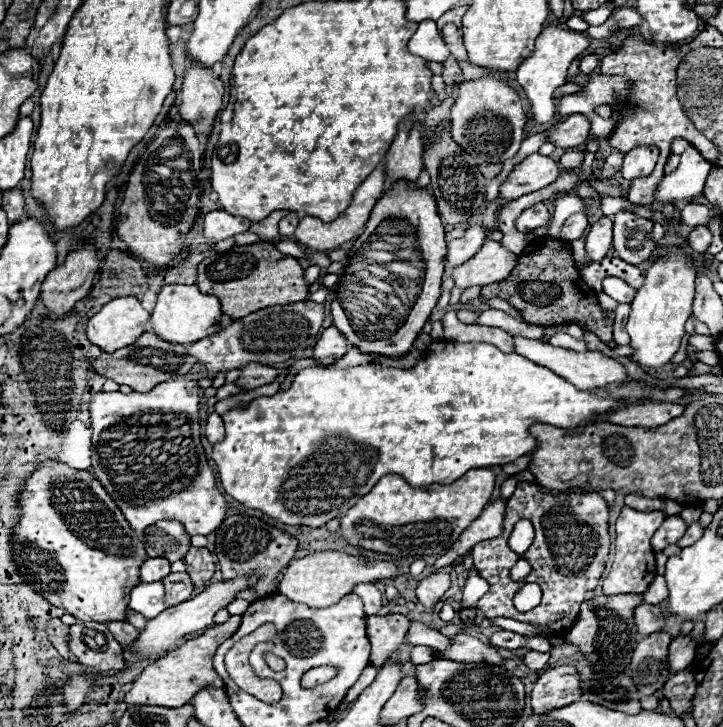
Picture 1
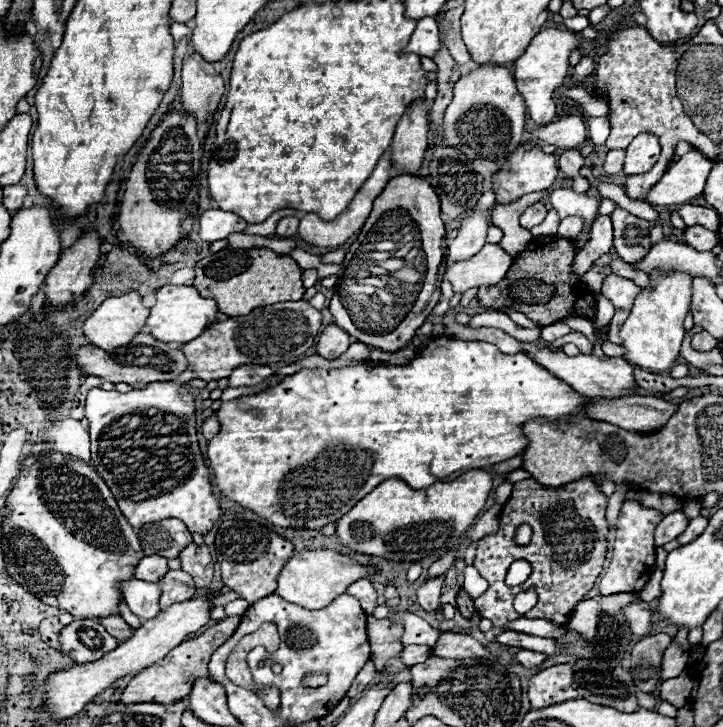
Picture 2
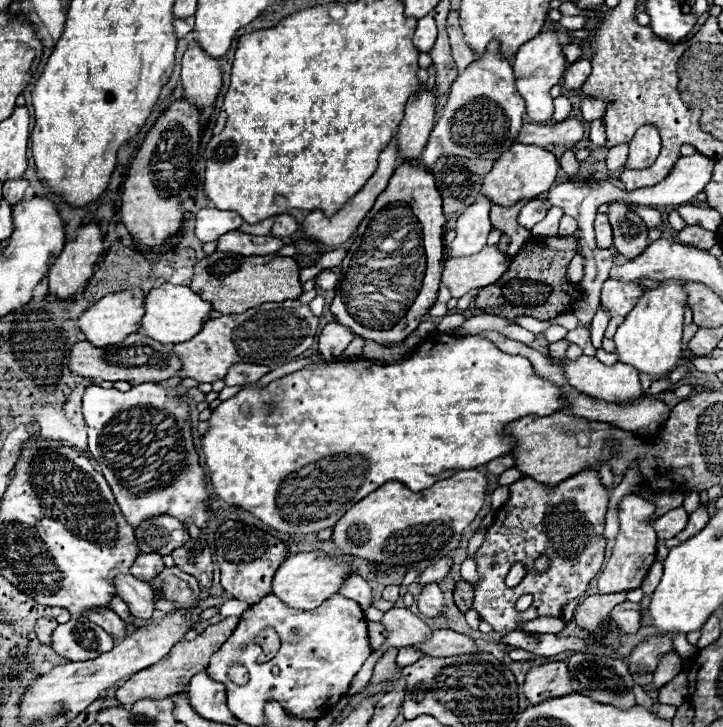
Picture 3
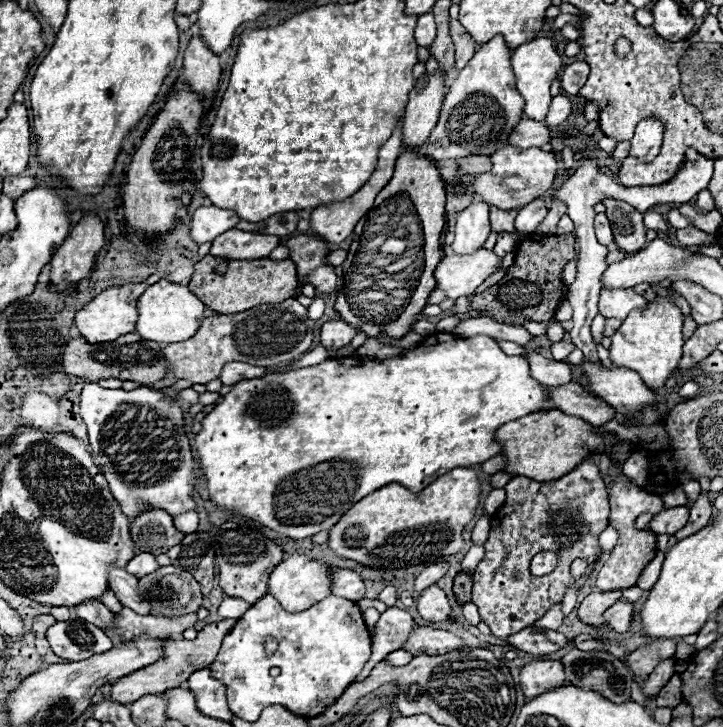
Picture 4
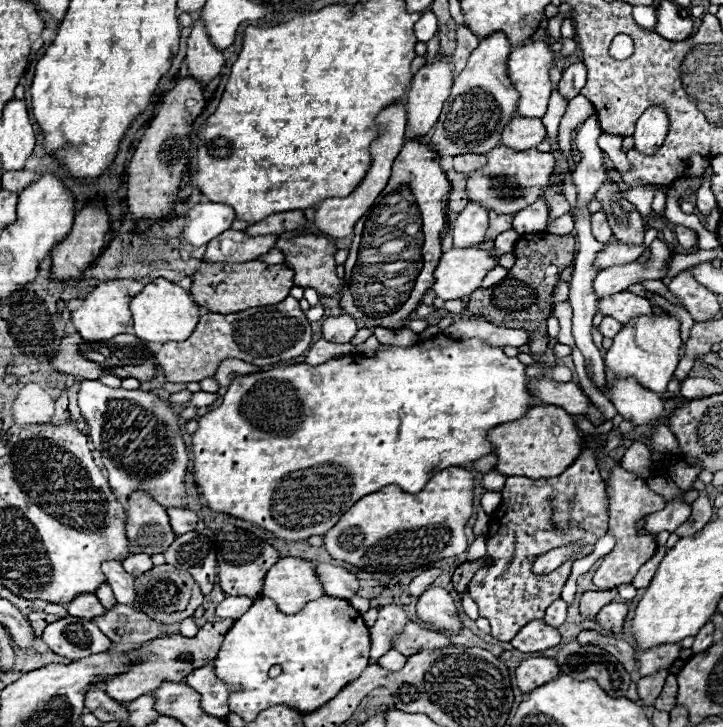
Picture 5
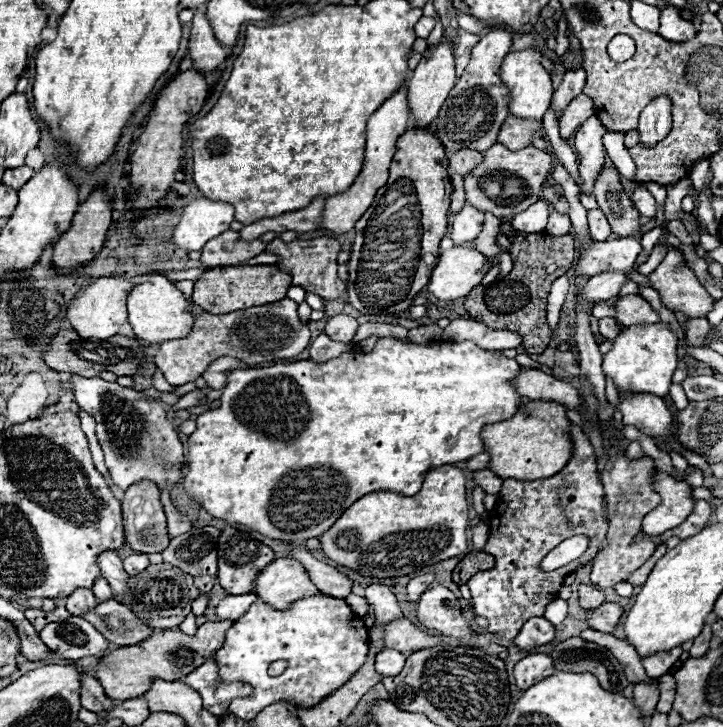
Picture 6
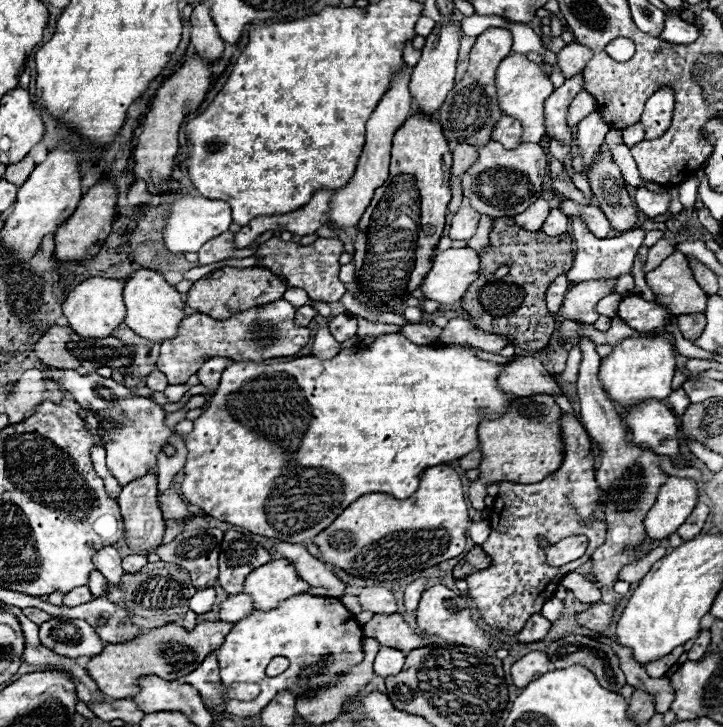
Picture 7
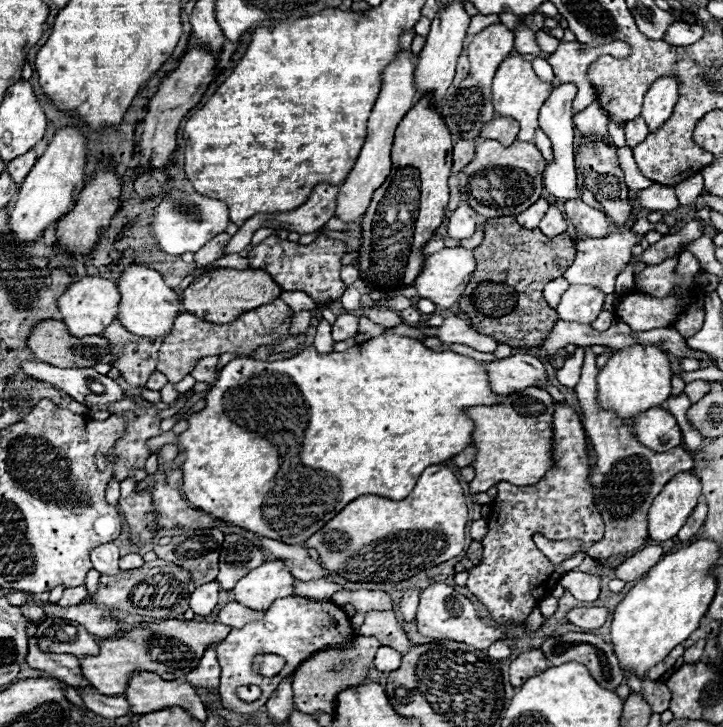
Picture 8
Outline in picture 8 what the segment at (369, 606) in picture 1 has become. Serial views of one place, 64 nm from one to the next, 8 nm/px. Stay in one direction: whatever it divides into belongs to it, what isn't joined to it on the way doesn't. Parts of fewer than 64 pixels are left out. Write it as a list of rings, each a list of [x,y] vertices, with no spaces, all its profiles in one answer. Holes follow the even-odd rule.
[[[260,538],[260,546],[268,550],[270,554],[274,554],[278,560],[284,560],[288,570],[302,582],[312,582],[318,578],[330,580],[328,572],[308,556],[308,550],[304,546],[298,546],[298,544],[292,546],[292,544],[276,542],[270,538]]]

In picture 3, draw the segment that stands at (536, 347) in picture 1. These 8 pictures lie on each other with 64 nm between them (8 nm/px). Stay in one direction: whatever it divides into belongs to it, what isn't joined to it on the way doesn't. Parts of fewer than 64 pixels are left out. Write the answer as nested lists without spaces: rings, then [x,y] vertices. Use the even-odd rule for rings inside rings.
[[[584,354],[576,360],[550,358],[550,356],[548,356],[548,360],[562,368],[570,386],[574,386],[578,392],[588,394],[592,398],[600,398],[600,400],[606,400],[606,402],[628,402],[628,400],[634,400],[634,398],[644,398],[644,390],[638,382],[638,370],[632,370],[632,366],[628,366],[628,364],[616,362],[614,366],[606,366],[596,356],[584,356]]]

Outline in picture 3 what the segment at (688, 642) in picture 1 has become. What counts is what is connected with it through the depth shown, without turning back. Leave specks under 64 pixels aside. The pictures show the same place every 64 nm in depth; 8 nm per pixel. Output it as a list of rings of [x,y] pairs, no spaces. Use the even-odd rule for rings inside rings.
[[[676,650],[668,652],[662,656],[658,668],[656,668],[656,674],[654,674],[654,690],[658,690],[660,686],[664,686],[668,680],[672,680],[676,674],[680,674],[682,670],[682,658],[678,656]]]

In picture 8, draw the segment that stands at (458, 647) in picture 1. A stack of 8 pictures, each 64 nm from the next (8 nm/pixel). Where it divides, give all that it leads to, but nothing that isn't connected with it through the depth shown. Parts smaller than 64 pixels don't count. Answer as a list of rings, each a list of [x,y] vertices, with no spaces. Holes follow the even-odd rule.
[[[366,612],[366,620],[360,626],[358,634],[374,636],[380,640],[382,646],[392,646],[402,654],[414,646],[394,612]]]

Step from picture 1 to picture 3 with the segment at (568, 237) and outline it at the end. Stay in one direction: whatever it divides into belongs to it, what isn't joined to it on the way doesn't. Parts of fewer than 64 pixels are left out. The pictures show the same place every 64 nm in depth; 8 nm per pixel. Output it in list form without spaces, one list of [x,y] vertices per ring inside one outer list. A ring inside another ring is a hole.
[[[562,216],[558,236],[574,236],[576,230],[578,230],[578,222],[572,216]]]

